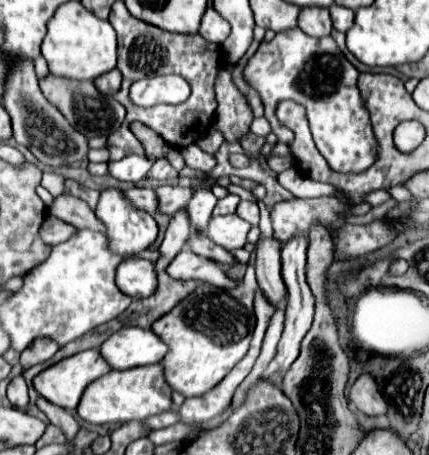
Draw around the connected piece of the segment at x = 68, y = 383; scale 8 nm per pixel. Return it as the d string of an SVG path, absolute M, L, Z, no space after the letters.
M83 350L75 356L69 356L69 358L63 358L59 360L57 364L45 368L43 372L39 372L35 378L33 378L33 388L37 390L39 396L43 396L45 400L65 408L65 410L75 410L79 400L81 400L81 394L83 390L93 382L97 380L99 376L107 374L111 370L111 366L101 358L99 350Z

